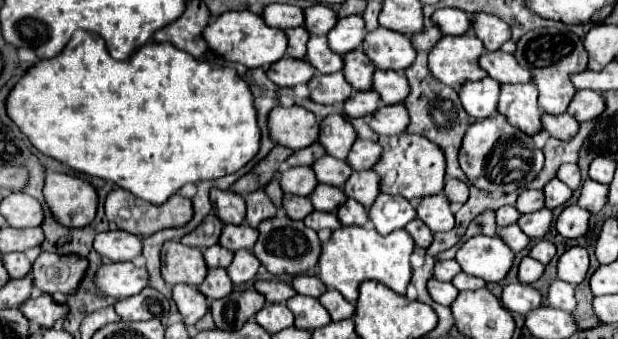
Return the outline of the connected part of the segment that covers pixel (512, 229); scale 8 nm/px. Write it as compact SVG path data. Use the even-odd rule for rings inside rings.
M507 225L507 227L499 227L497 235L515 251L519 253L521 249L525 249L529 245L529 237L519 229L519 225Z

